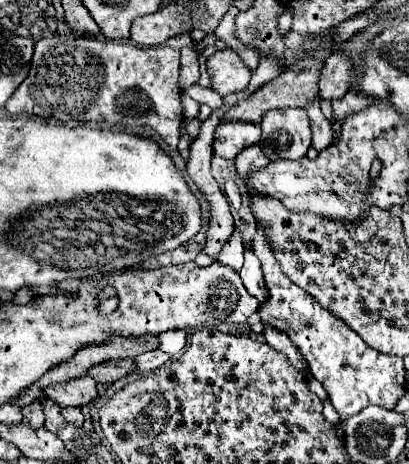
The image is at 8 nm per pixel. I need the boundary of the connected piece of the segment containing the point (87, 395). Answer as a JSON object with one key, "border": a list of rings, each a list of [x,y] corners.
{"border":[[[86,376],[80,380],[70,380],[68,384],[54,384],[46,388],[44,394],[52,398],[60,408],[68,408],[68,406],[82,408],[98,396],[98,390],[96,390],[94,378]]]}

